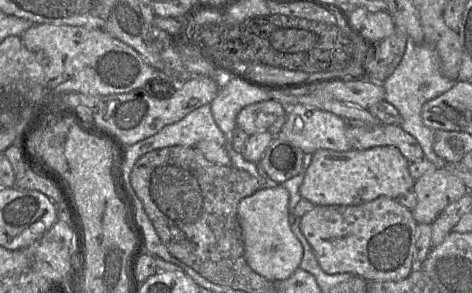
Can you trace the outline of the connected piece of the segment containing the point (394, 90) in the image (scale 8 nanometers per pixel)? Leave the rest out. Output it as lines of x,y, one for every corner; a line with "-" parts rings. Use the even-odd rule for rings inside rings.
409,38
403,58
392,75
383,83
384,100
393,105
402,117
400,127
418,141
424,158
436,165
437,168
443,167
444,163
433,150
433,130
423,123
422,107
426,102
449,91
455,84
456,81
442,75
439,55
435,48
426,42
417,44

